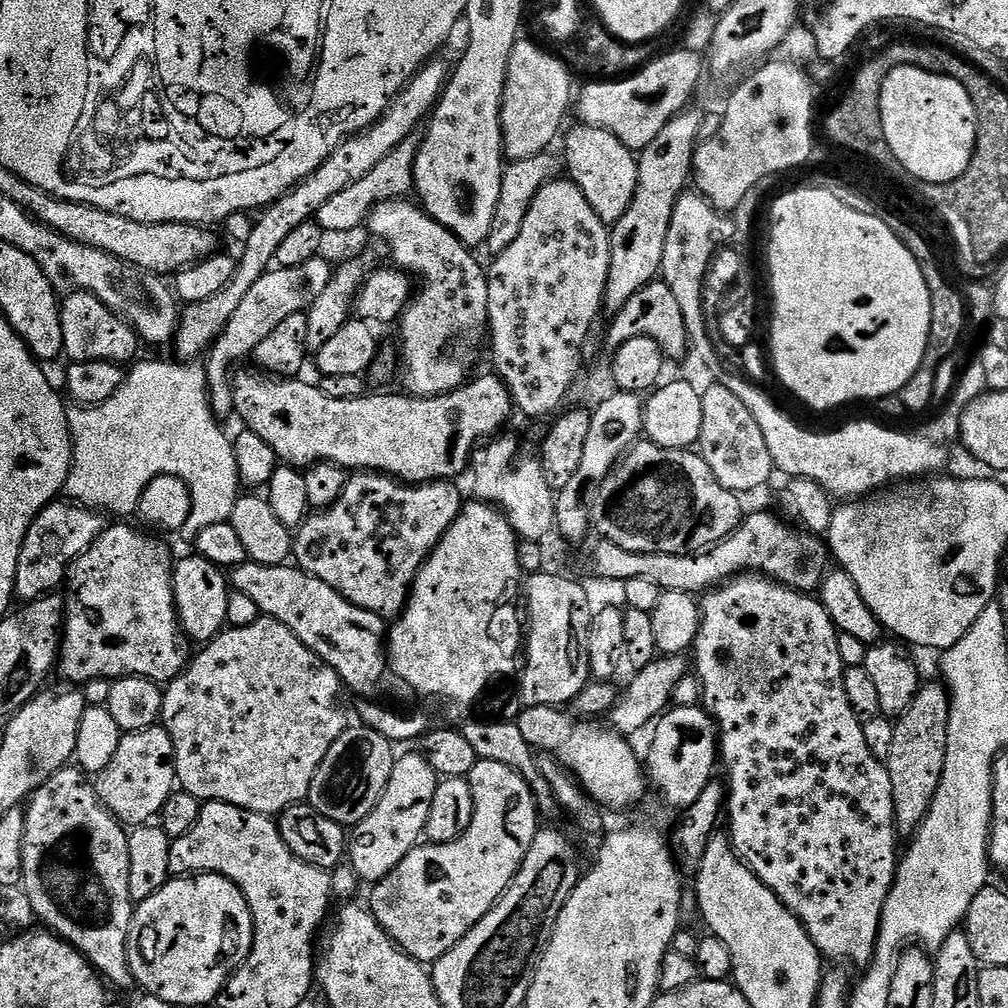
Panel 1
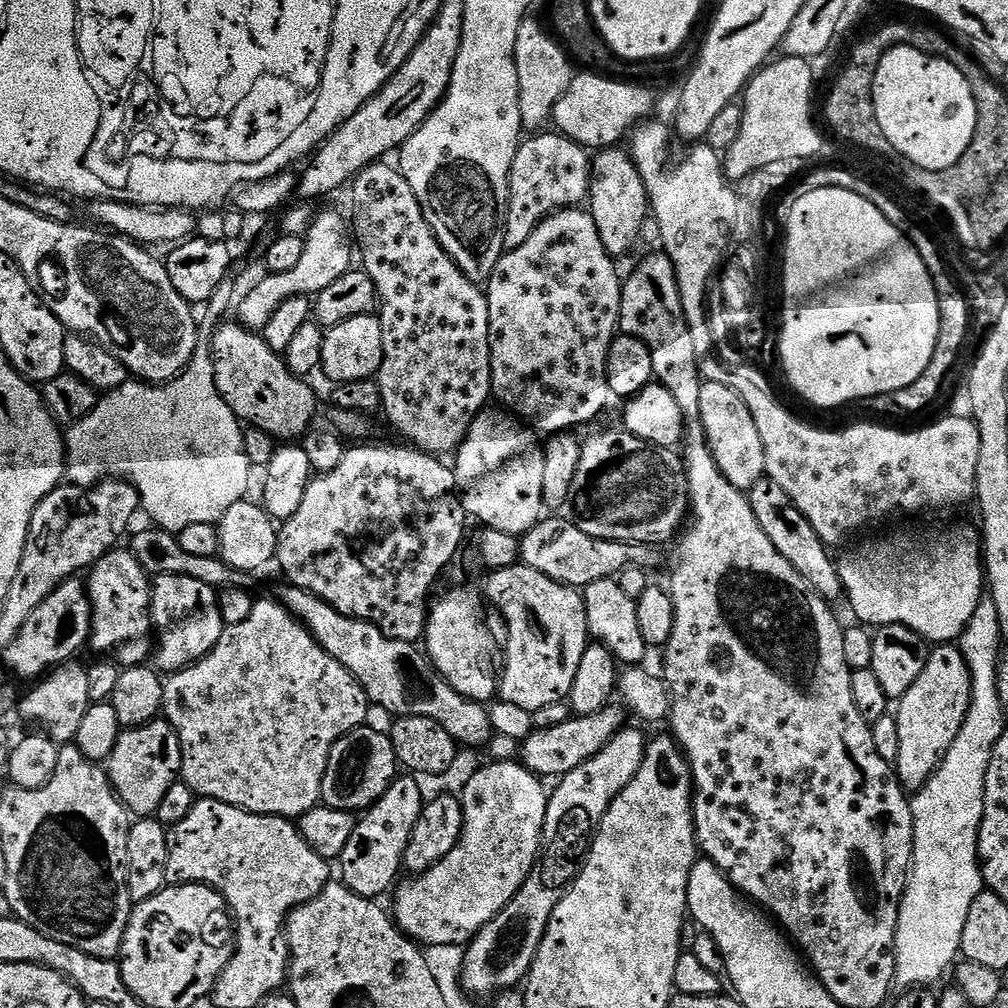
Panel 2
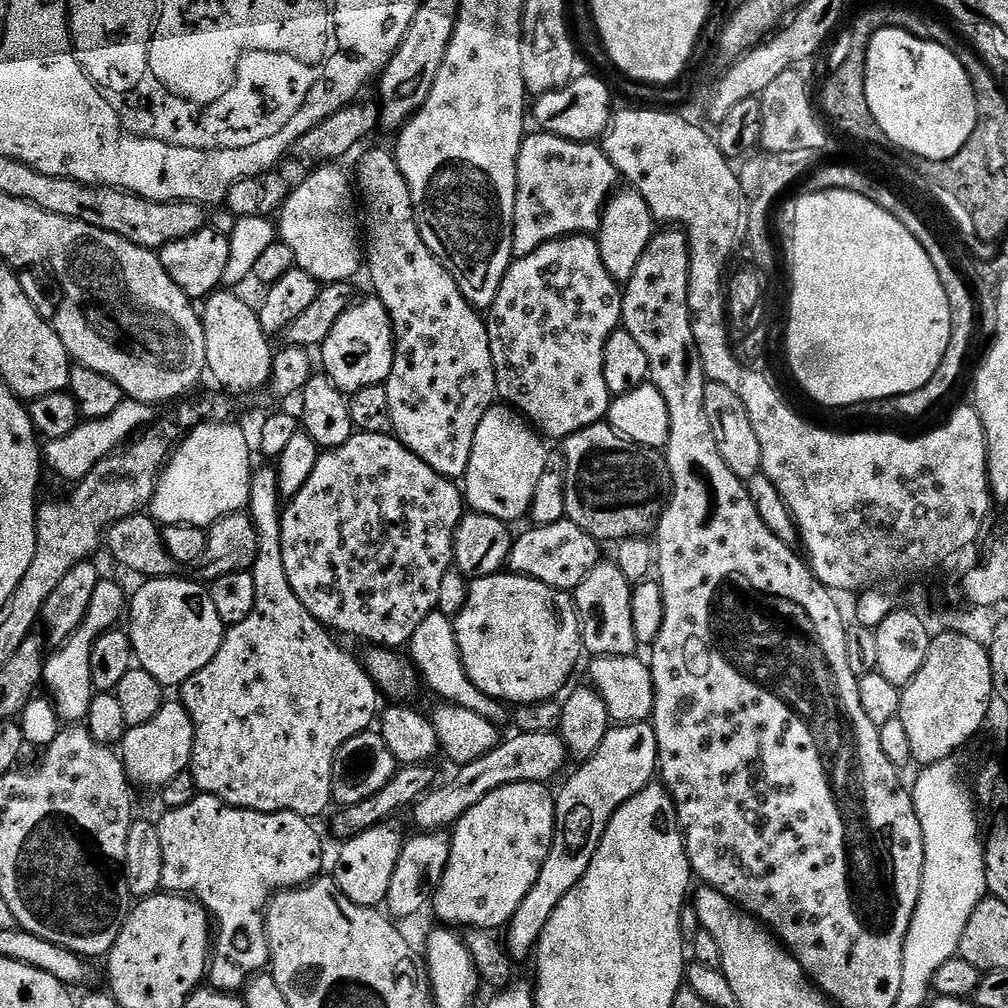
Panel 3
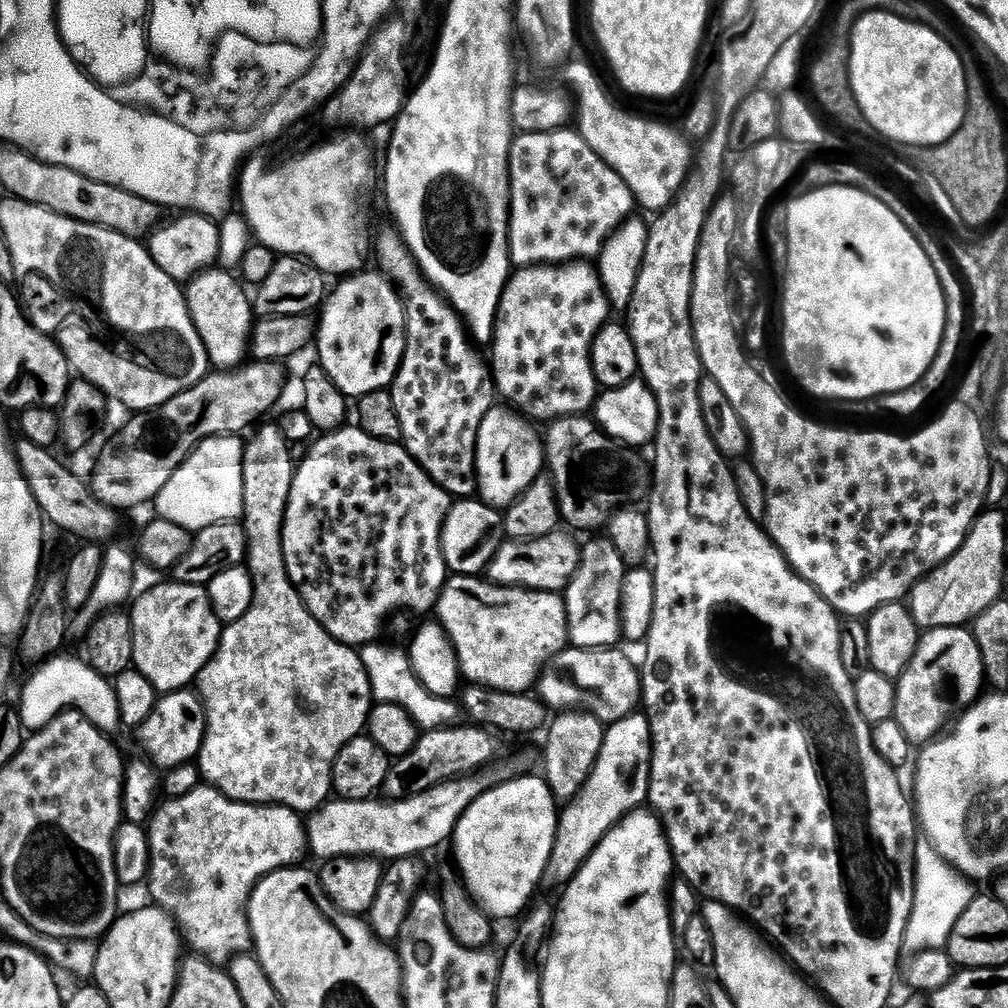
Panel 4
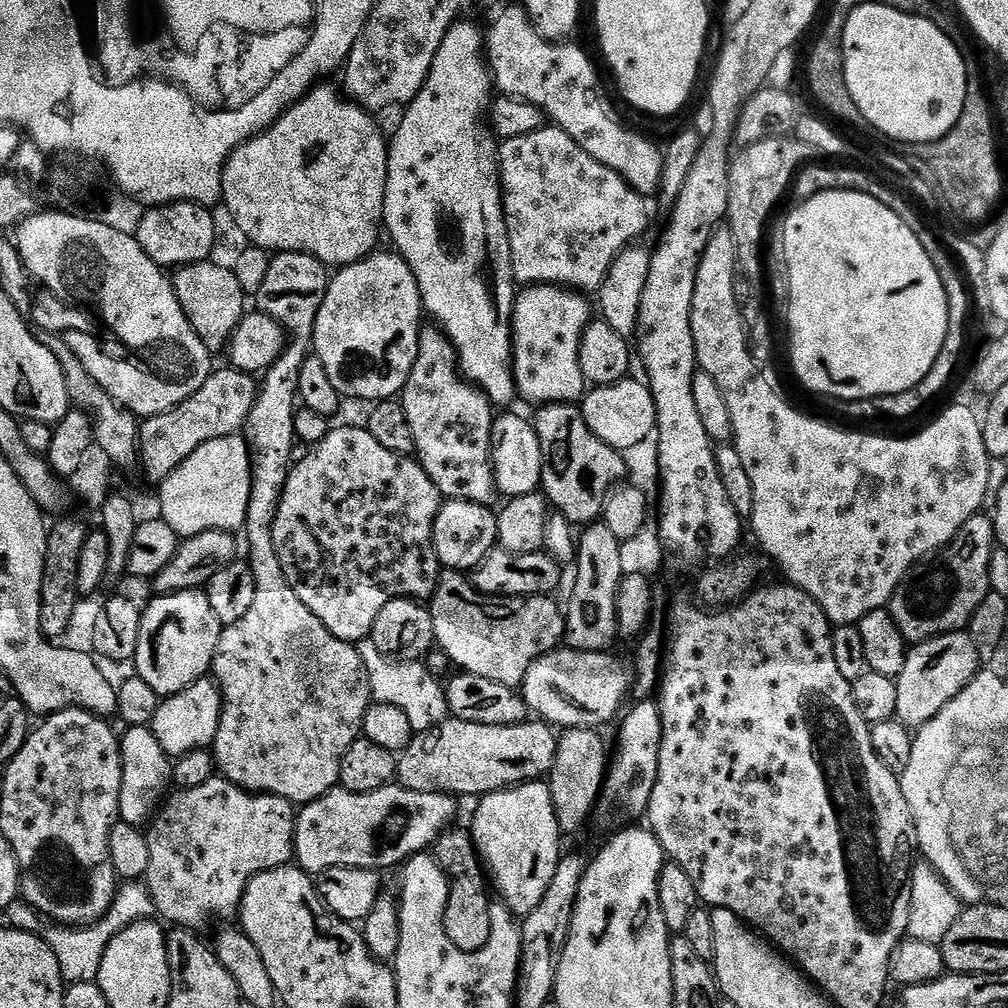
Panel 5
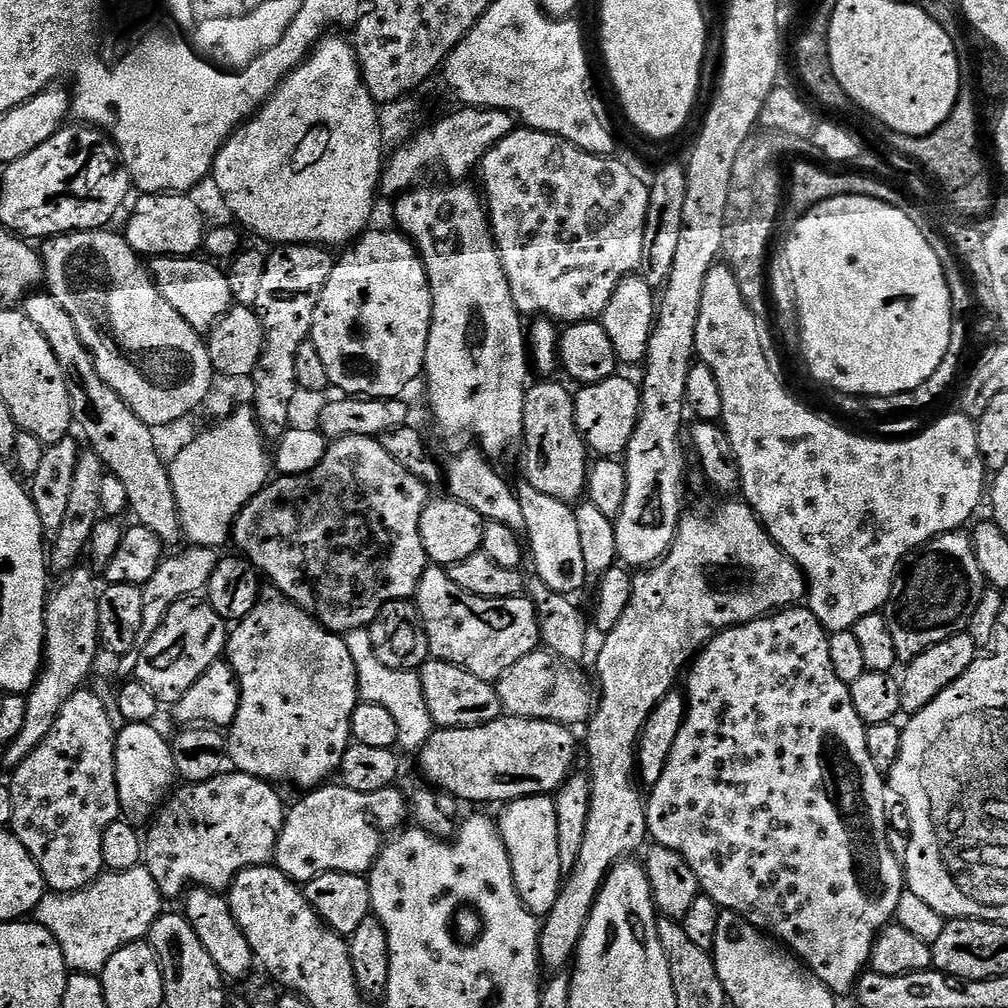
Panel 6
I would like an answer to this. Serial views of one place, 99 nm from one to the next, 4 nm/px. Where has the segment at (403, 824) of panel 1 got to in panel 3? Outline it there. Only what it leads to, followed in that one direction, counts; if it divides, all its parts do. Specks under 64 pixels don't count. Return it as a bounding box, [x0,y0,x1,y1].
[330,823,402,909]

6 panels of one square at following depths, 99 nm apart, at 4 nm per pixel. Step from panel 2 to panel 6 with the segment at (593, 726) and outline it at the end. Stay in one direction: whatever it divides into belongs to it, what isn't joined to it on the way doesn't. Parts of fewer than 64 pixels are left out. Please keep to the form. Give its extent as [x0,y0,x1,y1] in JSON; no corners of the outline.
[274,784,408,884]

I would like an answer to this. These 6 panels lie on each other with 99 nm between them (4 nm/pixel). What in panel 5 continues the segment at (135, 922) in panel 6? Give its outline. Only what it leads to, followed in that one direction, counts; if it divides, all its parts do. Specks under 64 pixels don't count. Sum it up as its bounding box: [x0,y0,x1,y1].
[6,882,156,984]

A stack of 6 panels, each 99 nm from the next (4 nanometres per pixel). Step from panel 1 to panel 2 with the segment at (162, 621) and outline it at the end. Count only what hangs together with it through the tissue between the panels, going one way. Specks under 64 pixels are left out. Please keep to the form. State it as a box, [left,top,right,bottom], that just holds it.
[86,550,154,666]

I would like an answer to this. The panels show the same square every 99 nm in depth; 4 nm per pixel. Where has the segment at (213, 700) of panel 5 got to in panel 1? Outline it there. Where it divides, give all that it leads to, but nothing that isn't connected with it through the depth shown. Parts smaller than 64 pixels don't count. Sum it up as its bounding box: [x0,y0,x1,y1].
[94,726,177,826]

